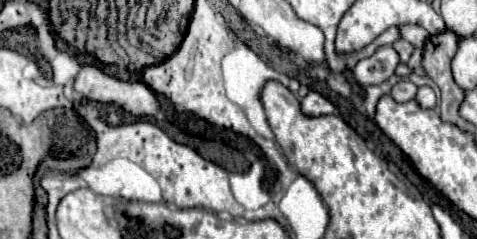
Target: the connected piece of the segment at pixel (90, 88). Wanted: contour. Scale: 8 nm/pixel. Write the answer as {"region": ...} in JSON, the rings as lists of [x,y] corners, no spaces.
{"region":[[[84,65],[74,81],[74,89],[98,103],[116,103],[136,117],[154,117],[158,101],[154,91],[142,81],[120,81],[94,65]]]}

